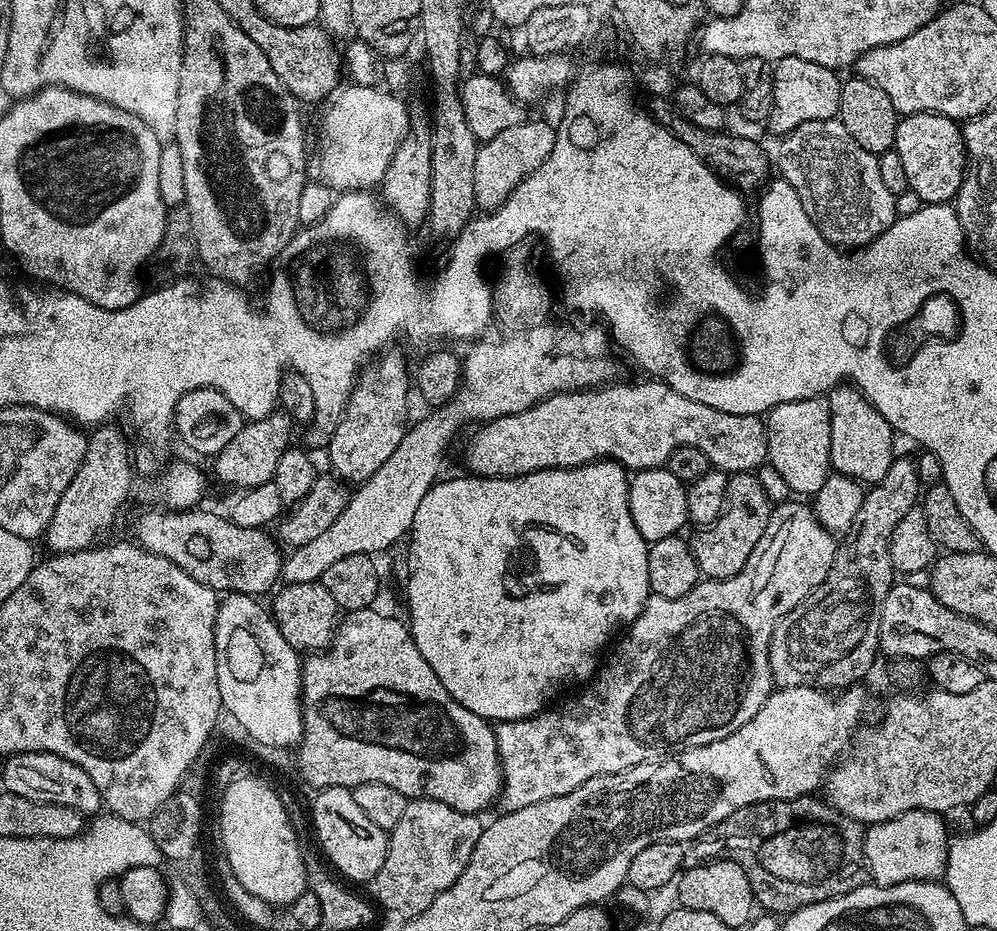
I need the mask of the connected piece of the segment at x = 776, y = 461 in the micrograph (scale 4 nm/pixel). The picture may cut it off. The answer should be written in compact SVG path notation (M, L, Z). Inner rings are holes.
M824 396L782 402L766 416L768 459L771 471L786 481L789 493L800 498L815 497L830 475L830 406Z

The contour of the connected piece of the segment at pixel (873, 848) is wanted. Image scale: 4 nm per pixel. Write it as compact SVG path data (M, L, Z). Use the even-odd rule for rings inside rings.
M906 810L906 814L898 814L898 818L871 825L865 831L862 845L871 883L889 888L907 880L939 881L948 870L950 831L944 820L939 812Z

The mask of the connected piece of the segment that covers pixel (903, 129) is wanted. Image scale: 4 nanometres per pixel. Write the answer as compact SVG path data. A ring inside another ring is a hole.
M915 112L913 116L903 117L898 126L898 130L896 131L896 146L894 150L898 154L898 159L902 161L902 166L906 170L906 182L908 183L908 186L918 194L924 204L947 204L955 201L968 167L968 151L964 148L964 134L961 125L957 123L957 121L950 119L949 116L939 116L936 112Z

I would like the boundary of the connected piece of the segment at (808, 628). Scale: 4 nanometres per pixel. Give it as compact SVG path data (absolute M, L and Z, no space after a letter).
M897 455L890 470L878 483L865 491L862 510L854 525L856 537L848 544L848 549L837 551L836 560L828 572L828 577L790 614L778 622L770 640L770 670L773 681L781 688L802 688L815 686L821 690L843 690L859 685L880 652L880 619L882 602L894 583L894 569L890 562L890 537L894 526L906 518L911 508L917 507L922 496L922 485L918 478L915 459Z

